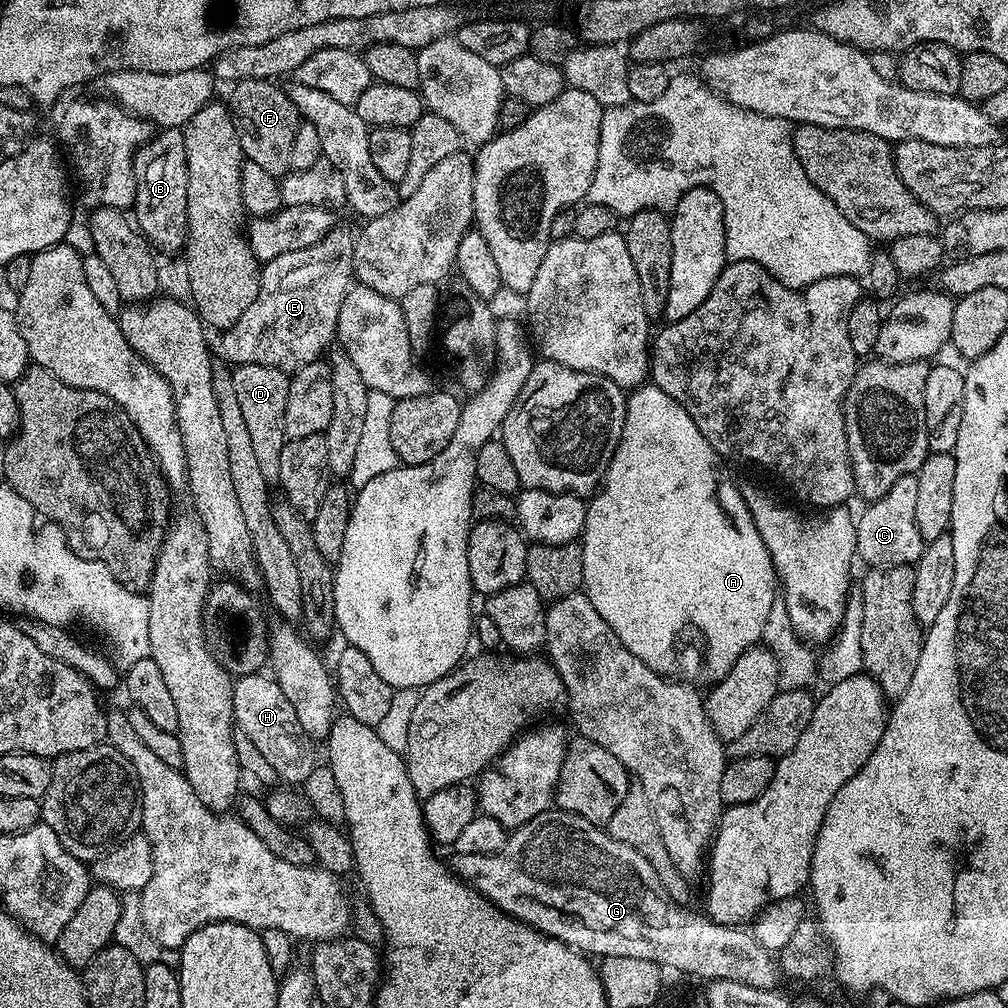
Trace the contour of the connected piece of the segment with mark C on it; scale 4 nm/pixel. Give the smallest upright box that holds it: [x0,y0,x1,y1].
[855,474,925,568]

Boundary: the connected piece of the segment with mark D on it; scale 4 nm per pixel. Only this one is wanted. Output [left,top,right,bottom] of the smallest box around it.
[232,364,290,482]

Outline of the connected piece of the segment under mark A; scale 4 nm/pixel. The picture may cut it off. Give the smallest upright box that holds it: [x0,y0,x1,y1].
[582,382,778,686]

